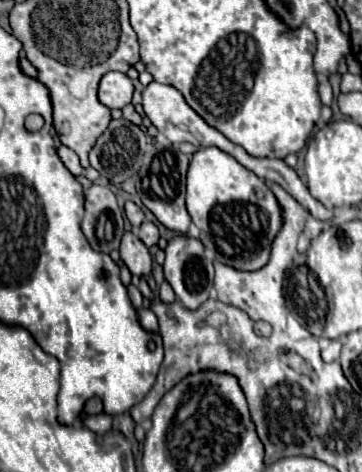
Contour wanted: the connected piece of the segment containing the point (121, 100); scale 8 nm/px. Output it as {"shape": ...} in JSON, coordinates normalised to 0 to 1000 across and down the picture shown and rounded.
{"shape":[[[296,153],[273,178],[273,216],[296,229],[340,229],[362,216],[367,174],[340,153]]]}

